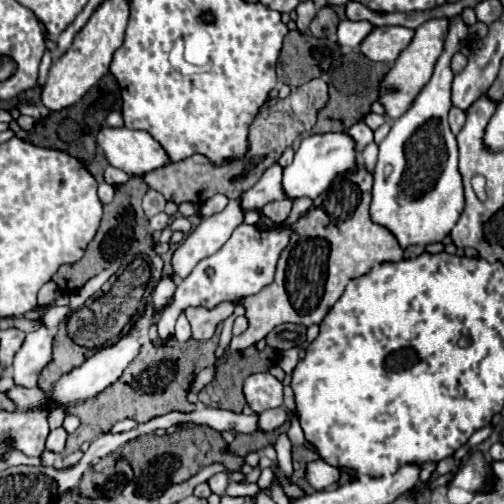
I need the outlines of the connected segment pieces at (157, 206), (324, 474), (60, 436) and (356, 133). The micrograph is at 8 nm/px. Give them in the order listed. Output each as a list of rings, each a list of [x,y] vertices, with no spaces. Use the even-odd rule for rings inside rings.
[[[148,190],[146,196],[142,198],[142,208],[144,208],[144,212],[146,212],[148,218],[160,214],[160,212],[164,210],[164,206],[166,206],[166,200],[164,200],[164,196],[162,196],[160,192],[156,192],[156,190]]]
[[[316,460],[316,462],[310,462],[308,478],[310,478],[310,484],[316,490],[324,490],[330,484],[334,484],[334,482],[340,480],[340,472],[338,472],[338,468],[326,464],[324,460]]]
[[[56,428],[56,430],[52,430],[50,432],[50,436],[48,436],[48,440],[46,440],[46,448],[50,450],[50,452],[58,452],[58,454],[62,454],[64,452],[64,444],[66,444],[66,432],[64,432],[64,428]]]
[[[356,122],[356,124],[348,130],[348,134],[356,140],[356,144],[358,144],[360,150],[374,140],[374,132],[372,132],[364,122]]]

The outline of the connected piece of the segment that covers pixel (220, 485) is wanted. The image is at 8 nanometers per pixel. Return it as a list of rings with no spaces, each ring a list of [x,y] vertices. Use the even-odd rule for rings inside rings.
[[[220,472],[220,474],[216,474],[216,476],[212,476],[212,478],[208,480],[208,486],[210,486],[210,490],[212,490],[214,494],[224,496],[224,490],[226,490],[226,486],[228,486],[228,476],[226,476],[224,472]]]

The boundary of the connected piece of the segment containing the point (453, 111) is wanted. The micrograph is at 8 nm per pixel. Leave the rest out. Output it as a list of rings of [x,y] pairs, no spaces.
[[[452,106],[452,108],[450,108],[450,112],[448,112],[448,120],[450,120],[450,128],[452,128],[452,132],[454,132],[454,134],[458,134],[458,132],[462,130],[464,122],[466,122],[466,114],[464,114],[460,108]]]

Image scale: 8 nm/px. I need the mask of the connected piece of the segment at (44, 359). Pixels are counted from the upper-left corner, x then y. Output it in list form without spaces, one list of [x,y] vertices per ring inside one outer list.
[[[42,326],[36,332],[26,334],[26,340],[14,356],[12,376],[18,386],[36,388],[42,368],[52,360],[52,334]]]

